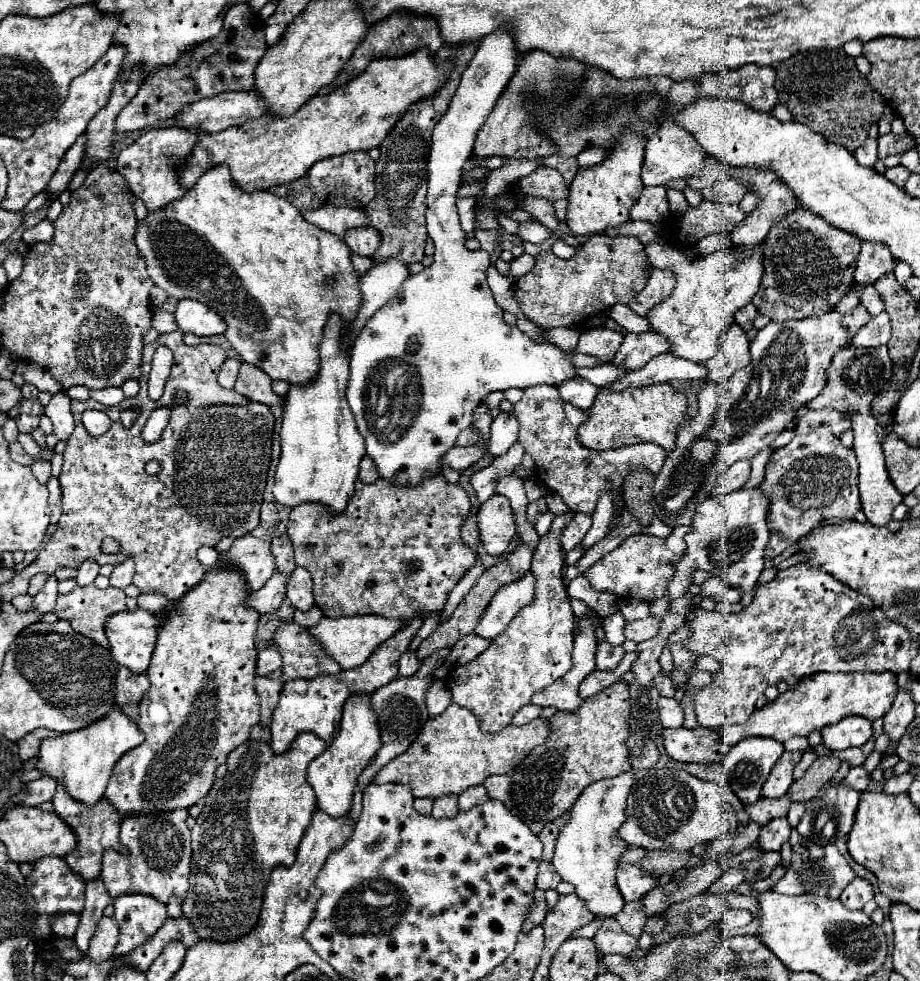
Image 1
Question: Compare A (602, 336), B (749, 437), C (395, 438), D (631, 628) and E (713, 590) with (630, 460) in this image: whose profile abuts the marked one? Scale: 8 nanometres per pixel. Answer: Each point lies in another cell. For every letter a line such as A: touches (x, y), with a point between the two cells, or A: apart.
A: apart
B: touches (663, 464)
C: touches (540, 384)
D: apart
E: apart

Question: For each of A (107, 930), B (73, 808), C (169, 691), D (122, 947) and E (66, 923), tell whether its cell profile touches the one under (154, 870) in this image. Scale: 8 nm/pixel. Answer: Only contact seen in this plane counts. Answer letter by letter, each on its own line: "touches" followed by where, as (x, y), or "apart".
A: apart
B: touches (115, 848)
C: touches (155, 811)
D: touches (143, 893)
E: apart

